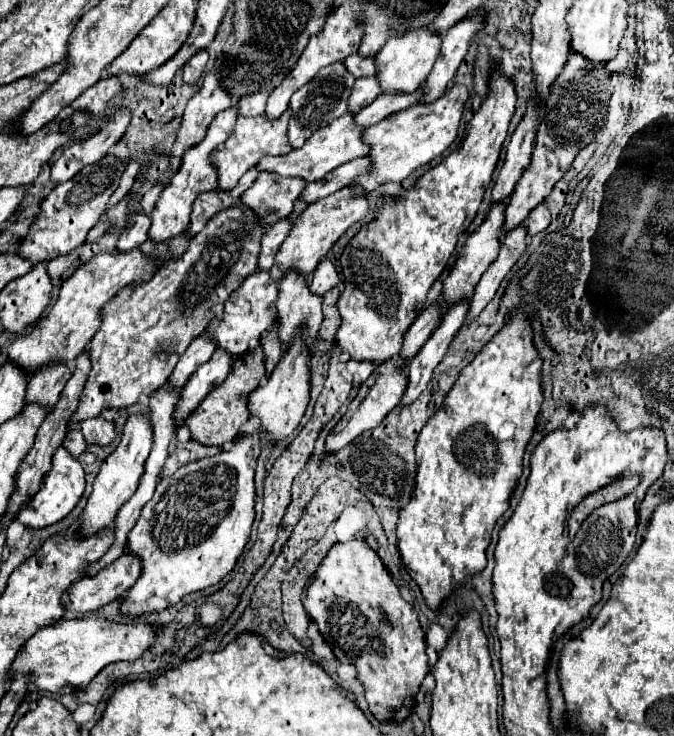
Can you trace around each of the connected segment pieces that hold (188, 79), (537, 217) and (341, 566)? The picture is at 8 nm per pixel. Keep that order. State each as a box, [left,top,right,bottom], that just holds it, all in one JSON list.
[[182,49,208,85],[526,203,552,235],[304,539,428,719]]

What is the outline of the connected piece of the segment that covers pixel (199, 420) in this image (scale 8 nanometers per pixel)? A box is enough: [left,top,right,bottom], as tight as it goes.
[186,347,266,447]

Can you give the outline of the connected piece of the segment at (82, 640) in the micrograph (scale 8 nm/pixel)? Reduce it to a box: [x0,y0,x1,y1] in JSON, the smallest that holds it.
[12,615,158,693]

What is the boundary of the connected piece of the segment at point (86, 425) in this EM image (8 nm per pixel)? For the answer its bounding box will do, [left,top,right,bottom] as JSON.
[82,417,114,445]

